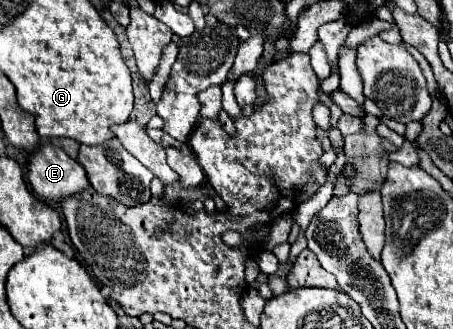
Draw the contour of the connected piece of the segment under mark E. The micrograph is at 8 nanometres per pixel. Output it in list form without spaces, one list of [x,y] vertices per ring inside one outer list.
[[[43,142],[29,158],[29,184],[41,198],[57,204],[91,188],[85,168],[49,142]]]

